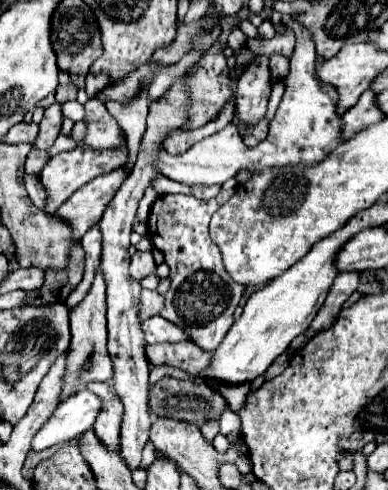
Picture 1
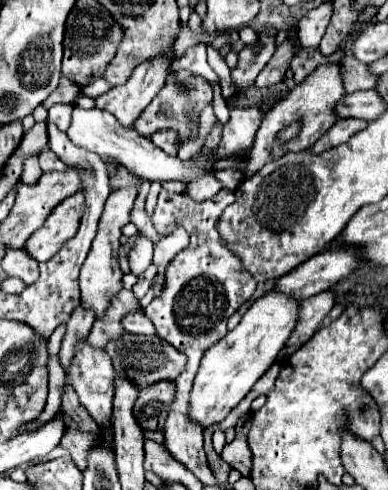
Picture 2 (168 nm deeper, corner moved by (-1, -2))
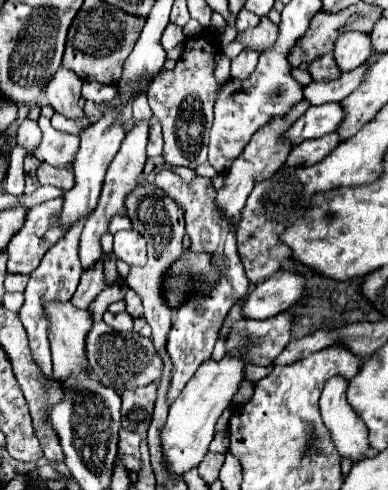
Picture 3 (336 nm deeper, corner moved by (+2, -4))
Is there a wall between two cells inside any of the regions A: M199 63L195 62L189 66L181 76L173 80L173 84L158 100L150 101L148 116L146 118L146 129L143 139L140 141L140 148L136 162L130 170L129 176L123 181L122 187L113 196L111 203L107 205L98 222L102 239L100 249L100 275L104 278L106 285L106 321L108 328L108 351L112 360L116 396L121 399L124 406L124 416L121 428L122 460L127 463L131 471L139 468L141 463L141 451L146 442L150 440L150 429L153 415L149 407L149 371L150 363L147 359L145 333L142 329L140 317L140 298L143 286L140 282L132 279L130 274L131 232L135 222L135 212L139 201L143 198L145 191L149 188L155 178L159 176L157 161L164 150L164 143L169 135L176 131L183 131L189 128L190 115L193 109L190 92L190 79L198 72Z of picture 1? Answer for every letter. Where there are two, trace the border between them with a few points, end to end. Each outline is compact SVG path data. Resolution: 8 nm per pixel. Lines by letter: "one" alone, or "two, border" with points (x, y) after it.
A: one

